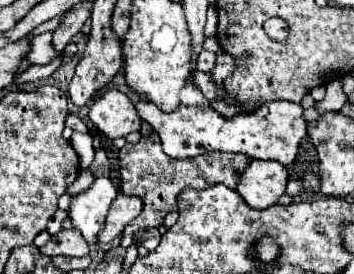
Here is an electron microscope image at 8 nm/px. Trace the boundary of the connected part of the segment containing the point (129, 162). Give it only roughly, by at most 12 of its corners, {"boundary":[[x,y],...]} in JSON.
{"boundary":[[153,132],[119,150],[121,190],[143,212],[123,230],[161,226],[187,188],[235,188],[251,158],[207,152],[175,160]]}

